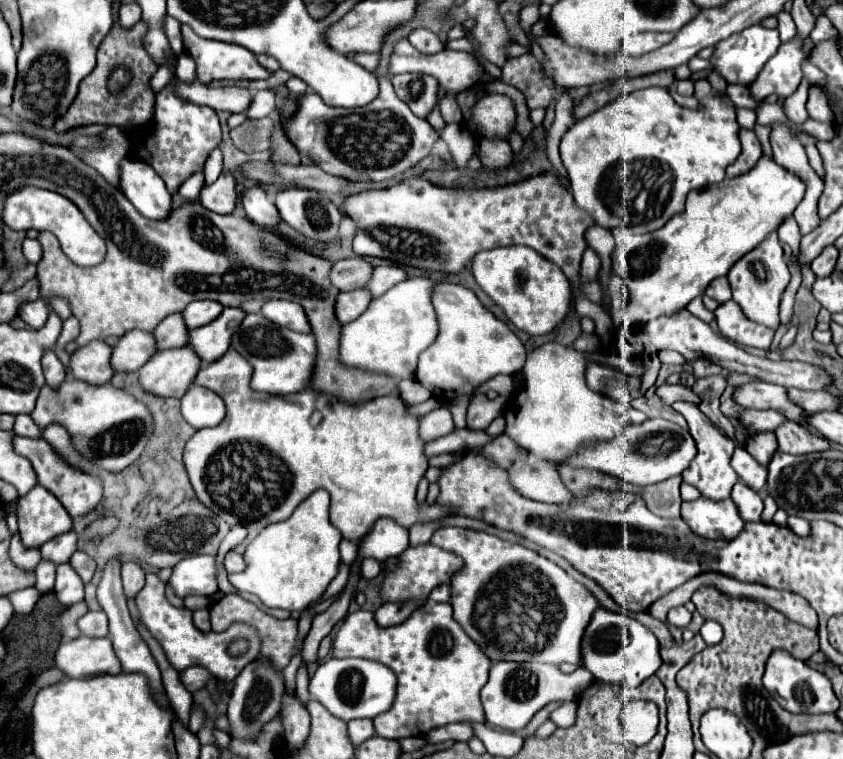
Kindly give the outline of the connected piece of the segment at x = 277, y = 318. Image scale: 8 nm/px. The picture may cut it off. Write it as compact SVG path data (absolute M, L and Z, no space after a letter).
M272 299L266 301L262 307L262 315L276 325L300 331L300 333L310 333L310 323L306 319L306 313L300 303L294 301L282 301L282 299Z

